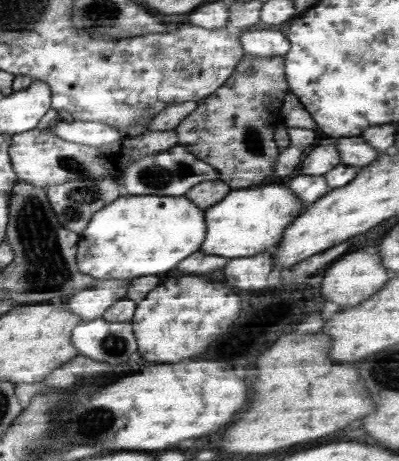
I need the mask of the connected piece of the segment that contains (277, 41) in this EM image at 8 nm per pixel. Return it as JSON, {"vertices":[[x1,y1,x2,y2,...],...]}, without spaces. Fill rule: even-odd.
{"vertices":[[245,31,239,40,243,46,243,57,284,56,290,51,290,39,282,31]]}

